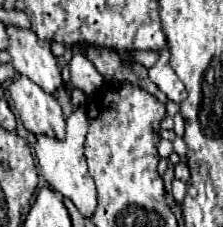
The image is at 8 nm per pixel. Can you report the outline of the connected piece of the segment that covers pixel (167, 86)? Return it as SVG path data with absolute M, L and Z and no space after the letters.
M168 49L162 51L158 63L148 69L148 77L158 85L158 89L174 103L180 103L186 99L184 83L176 77L176 73L168 65Z

